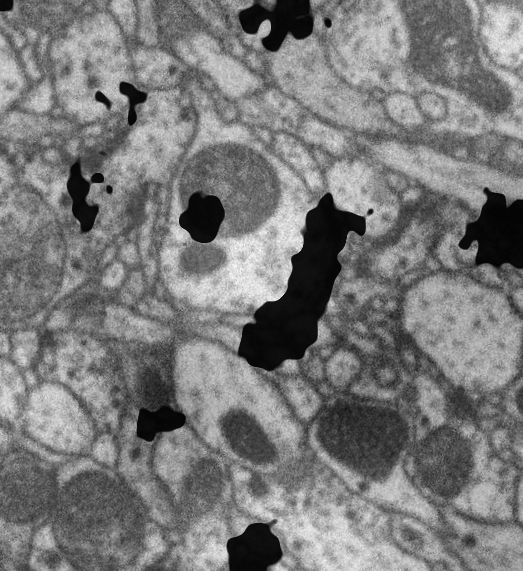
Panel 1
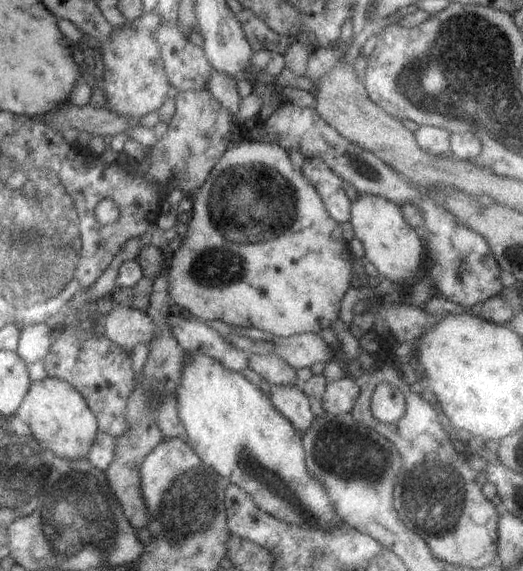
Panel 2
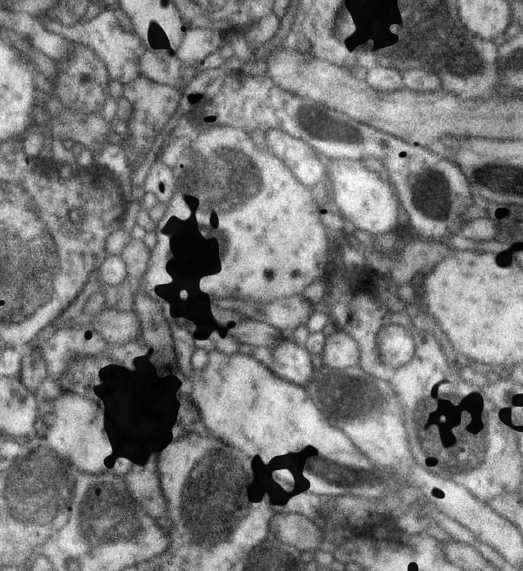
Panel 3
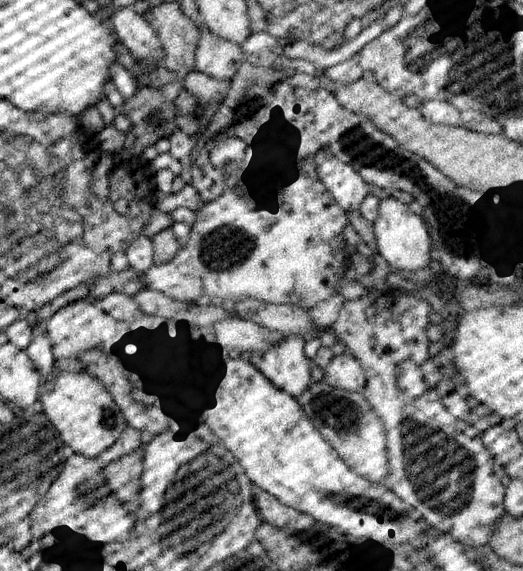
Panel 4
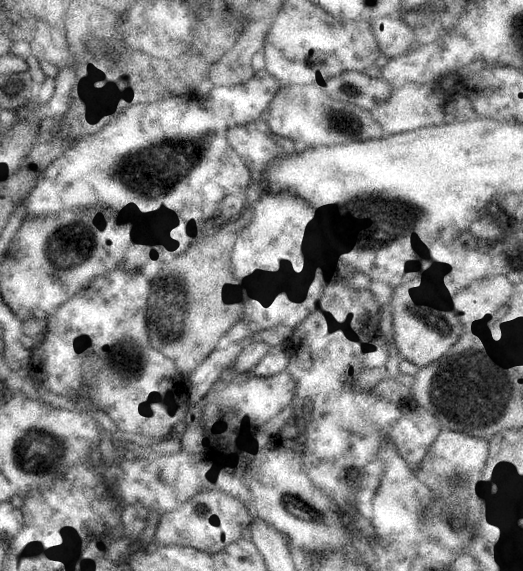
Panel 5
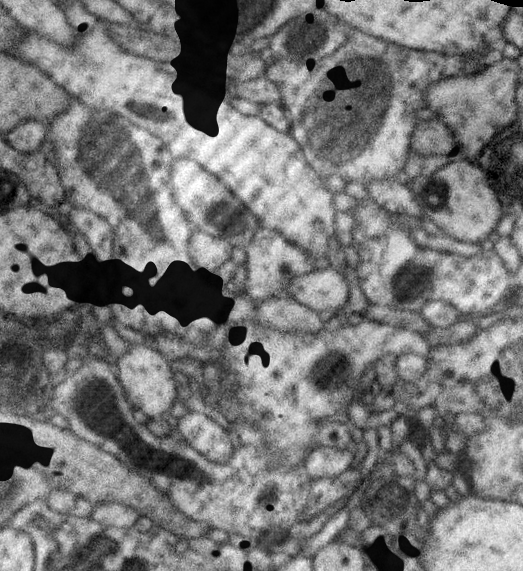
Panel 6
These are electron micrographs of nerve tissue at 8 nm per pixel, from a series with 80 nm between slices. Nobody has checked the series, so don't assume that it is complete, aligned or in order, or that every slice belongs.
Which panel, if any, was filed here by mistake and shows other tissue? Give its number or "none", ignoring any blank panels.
5

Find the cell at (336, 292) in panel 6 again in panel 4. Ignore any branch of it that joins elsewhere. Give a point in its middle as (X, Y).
(233, 333)

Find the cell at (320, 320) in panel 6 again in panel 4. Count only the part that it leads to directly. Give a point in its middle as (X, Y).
(289, 319)

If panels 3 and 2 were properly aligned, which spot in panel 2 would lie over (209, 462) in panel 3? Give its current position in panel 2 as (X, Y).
(189, 477)

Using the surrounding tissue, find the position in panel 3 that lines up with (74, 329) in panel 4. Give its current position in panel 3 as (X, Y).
(63, 354)

